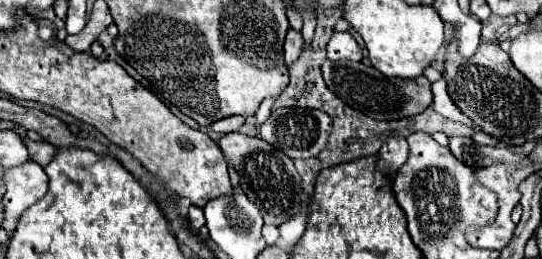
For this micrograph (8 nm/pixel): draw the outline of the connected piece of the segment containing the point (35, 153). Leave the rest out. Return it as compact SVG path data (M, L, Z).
M24 136L22 142L24 142L24 146L26 146L28 154L30 154L30 160L34 160L36 164L46 166L52 160L52 156L54 156L54 146L52 144L48 144L44 140L42 142L34 142L28 136Z

